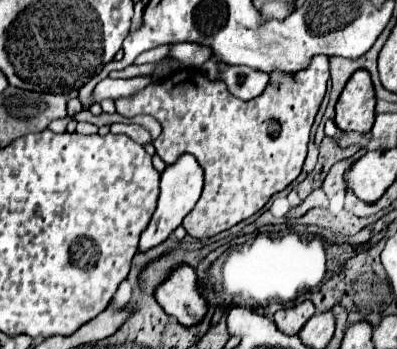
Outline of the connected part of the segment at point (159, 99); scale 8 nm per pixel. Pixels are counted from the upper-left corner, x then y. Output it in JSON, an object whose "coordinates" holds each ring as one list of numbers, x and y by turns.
{"coordinates":[[317,56,311,60,307,70,301,70,297,74,273,74,271,80,281,82,277,88,267,86,265,94,243,102,229,94,227,86,221,82,207,80,200,70,179,69,169,74,159,84,145,86,143,90,115,100,115,110,121,116,137,116,137,114,151,114,159,120,163,132,155,140,155,150,161,156,165,164,175,164,181,154,195,156,197,164,203,168,205,184,203,194,199,198,199,204,191,210,189,216,183,220,183,228,193,238,203,236,215,236,249,216,253,216,257,210,261,210,267,200,285,190,299,174,307,156,307,144,309,144,309,132,313,126,313,120,319,112,319,106,325,96,325,86,329,80,329,60,325,56]]}

